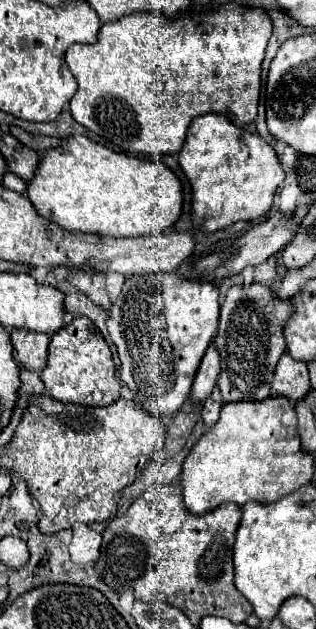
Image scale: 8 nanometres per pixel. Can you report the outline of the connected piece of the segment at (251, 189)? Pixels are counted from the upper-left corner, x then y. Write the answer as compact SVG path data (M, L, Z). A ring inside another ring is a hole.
M221 114L197 116L179 152L179 164L191 186L191 222L203 234L219 232L239 220L253 222L267 214L285 172L275 150L245 128L233 126Z

